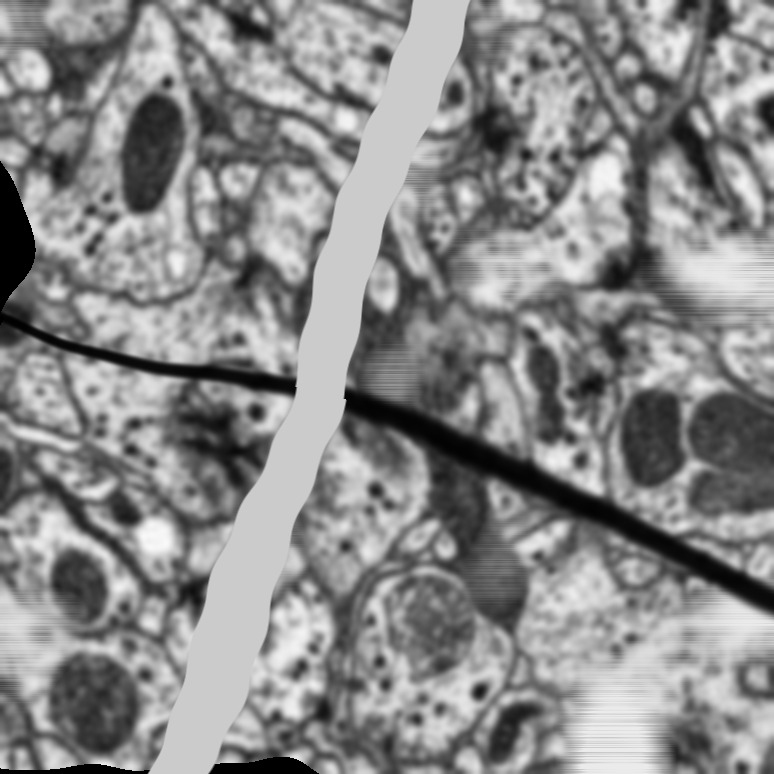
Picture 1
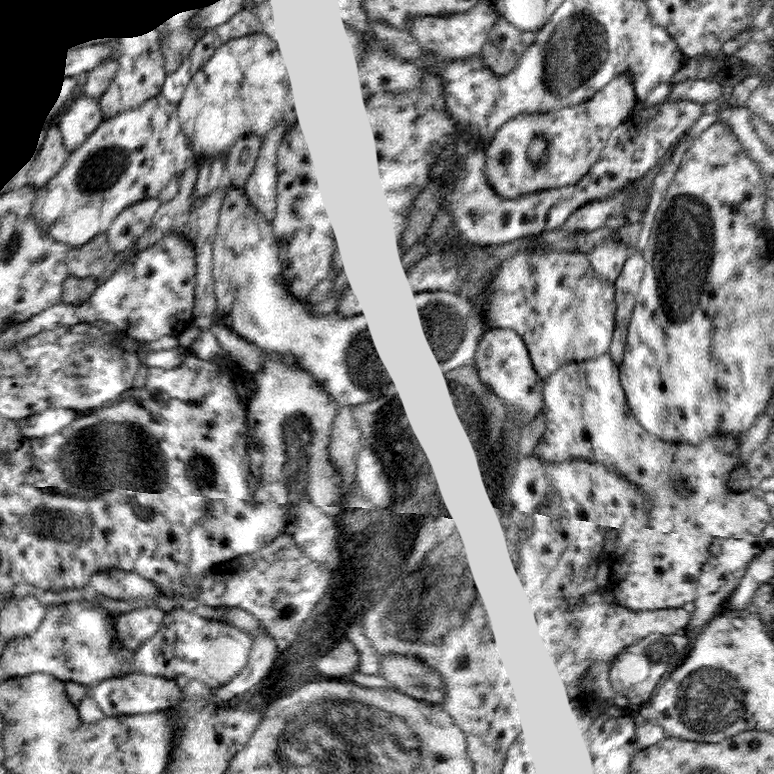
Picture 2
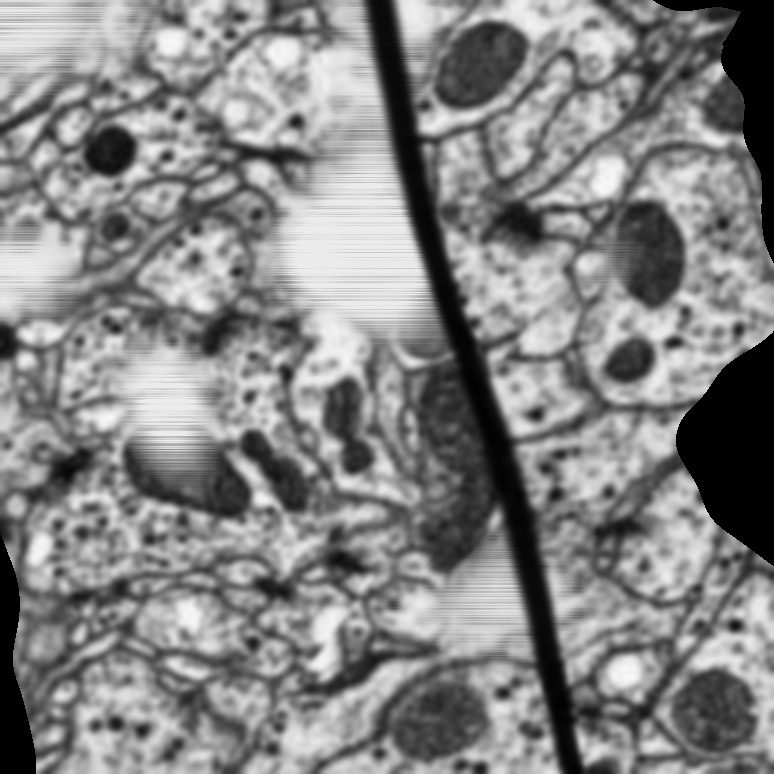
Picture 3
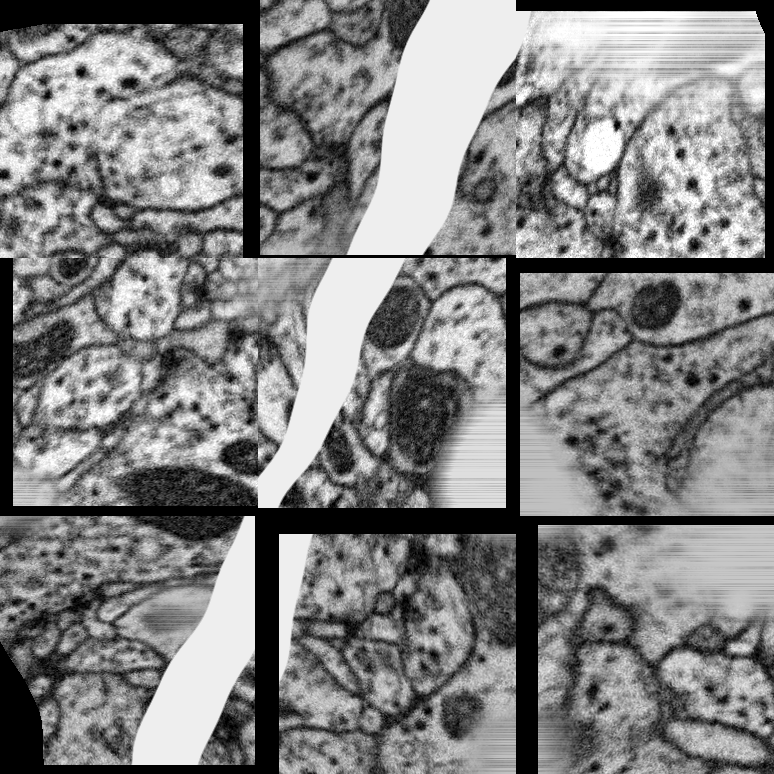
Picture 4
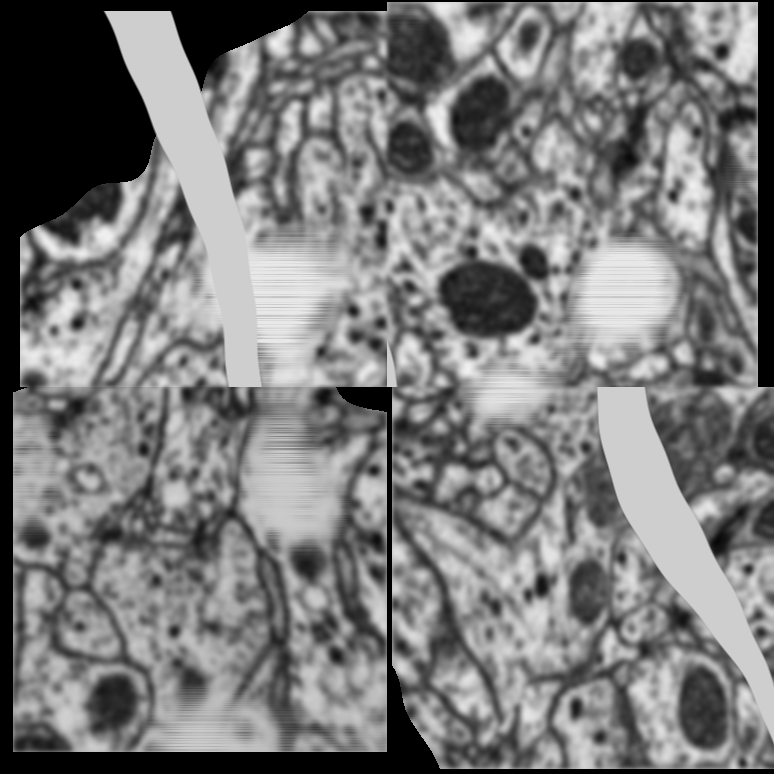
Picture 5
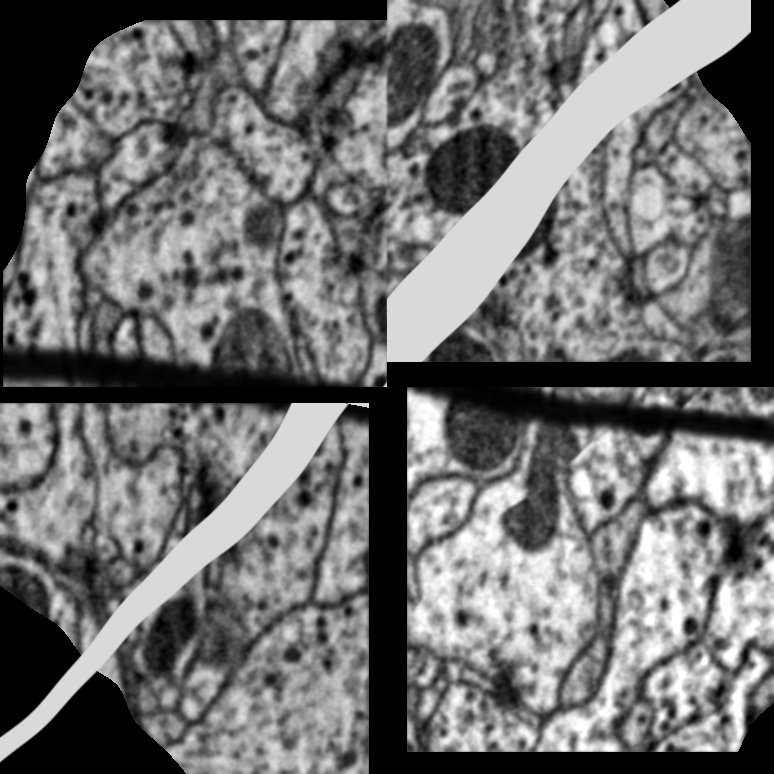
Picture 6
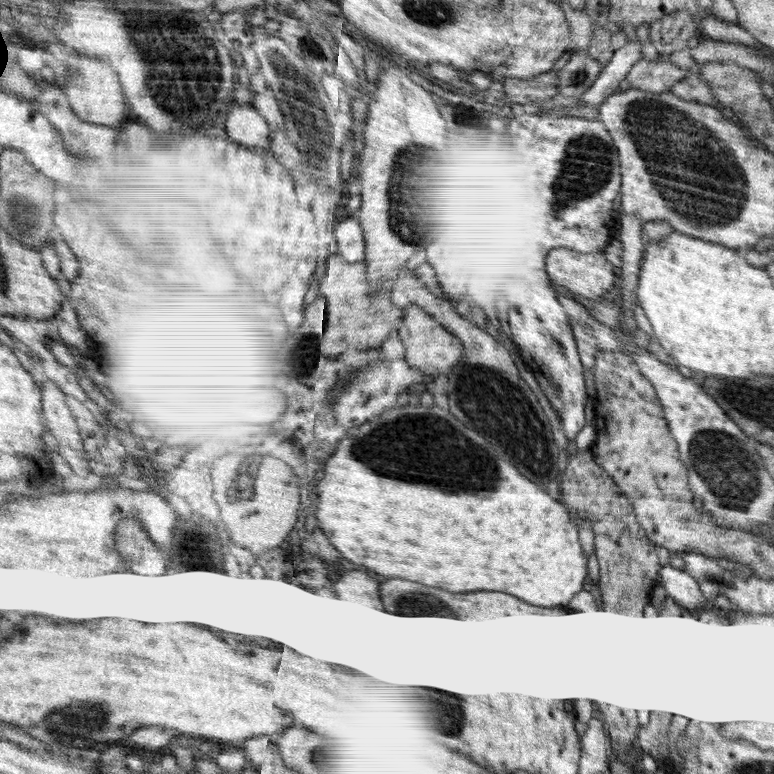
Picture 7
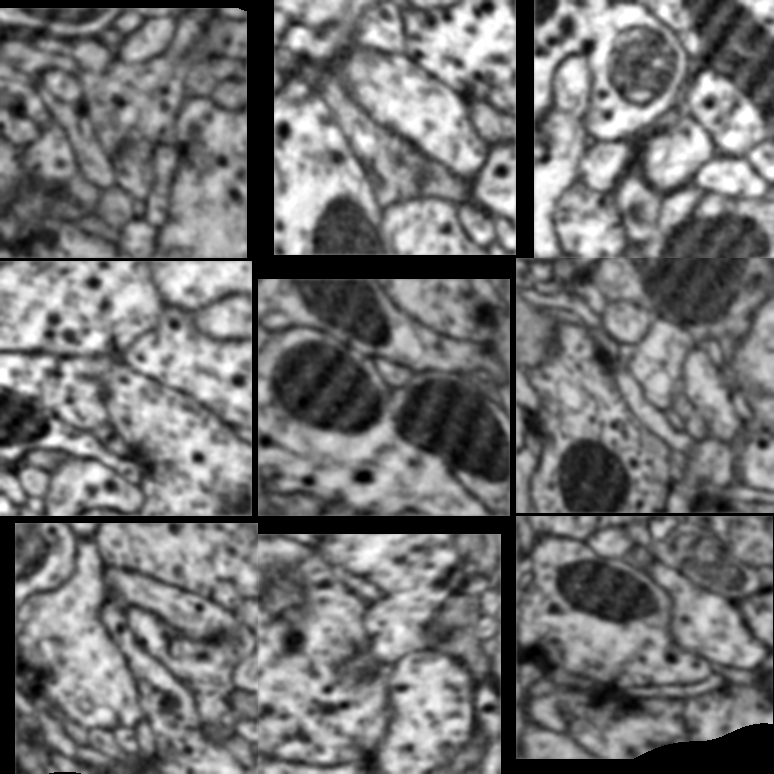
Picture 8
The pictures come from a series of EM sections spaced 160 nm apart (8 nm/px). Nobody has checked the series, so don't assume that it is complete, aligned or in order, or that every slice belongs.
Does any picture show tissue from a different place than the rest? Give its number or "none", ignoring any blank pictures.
7

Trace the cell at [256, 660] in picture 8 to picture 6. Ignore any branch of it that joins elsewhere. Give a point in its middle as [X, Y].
[126, 347]

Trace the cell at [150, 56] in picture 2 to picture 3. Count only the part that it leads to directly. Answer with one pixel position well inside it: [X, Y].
[120, 84]

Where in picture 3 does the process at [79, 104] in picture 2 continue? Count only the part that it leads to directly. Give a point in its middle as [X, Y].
[72, 126]

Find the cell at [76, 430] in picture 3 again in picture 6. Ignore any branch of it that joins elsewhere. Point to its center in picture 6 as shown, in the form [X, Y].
[657, 211]

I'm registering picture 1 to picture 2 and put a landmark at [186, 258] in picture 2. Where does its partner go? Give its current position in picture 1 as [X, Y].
[665, 212]

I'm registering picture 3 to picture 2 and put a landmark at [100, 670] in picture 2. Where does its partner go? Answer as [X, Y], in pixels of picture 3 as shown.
[191, 641]

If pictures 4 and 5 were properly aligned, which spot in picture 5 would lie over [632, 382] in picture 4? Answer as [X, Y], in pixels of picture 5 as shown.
[381, 265]

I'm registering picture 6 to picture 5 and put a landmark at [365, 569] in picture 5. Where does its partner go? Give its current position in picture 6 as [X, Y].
[671, 718]

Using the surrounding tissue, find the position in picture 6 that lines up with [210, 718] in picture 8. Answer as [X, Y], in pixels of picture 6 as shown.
[82, 335]

